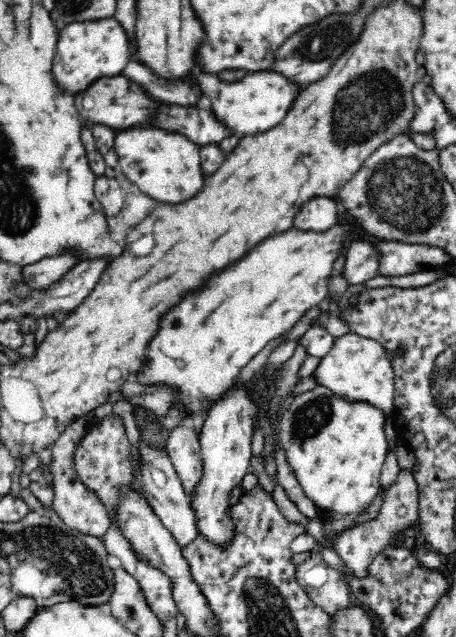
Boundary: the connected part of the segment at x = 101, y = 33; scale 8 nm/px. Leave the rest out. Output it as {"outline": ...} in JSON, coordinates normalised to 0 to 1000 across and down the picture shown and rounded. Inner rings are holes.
{"outline":[[[250,27],[145,38],[132,50],[112,111],[140,148],[175,148],[224,119],[254,119],[281,100],[283,63]]]}

